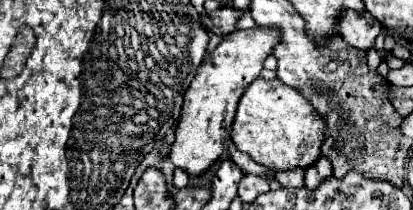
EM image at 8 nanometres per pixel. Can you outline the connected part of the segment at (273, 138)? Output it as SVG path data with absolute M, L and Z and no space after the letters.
M254 79L238 103L238 111L232 125L232 141L238 151L250 155L256 163L272 171L304 169L320 159L320 147L324 141L322 115L296 91L280 83L280 79L264 81Z

